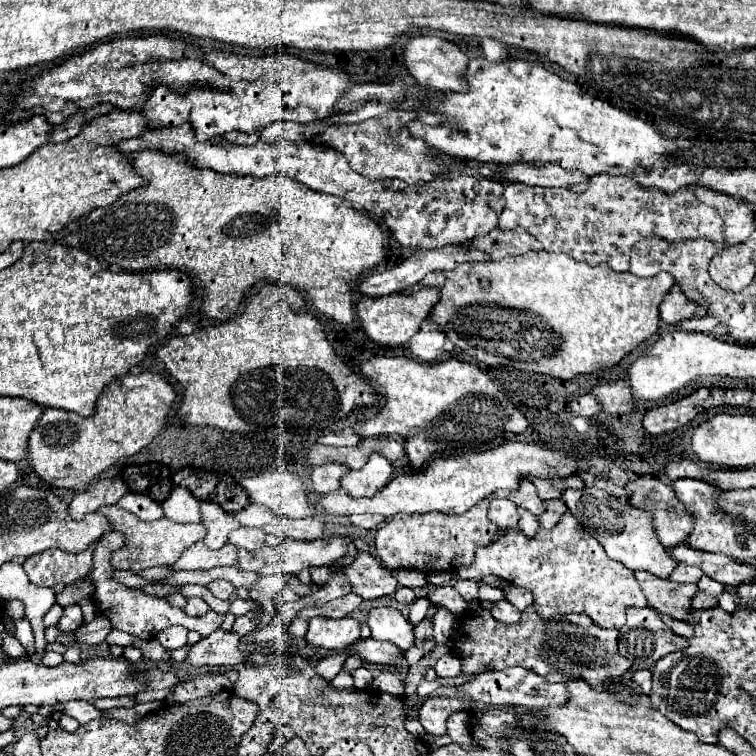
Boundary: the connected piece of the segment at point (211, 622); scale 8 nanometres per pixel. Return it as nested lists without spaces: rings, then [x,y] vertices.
[[[110,531],[106,533],[98,545],[96,545],[96,551],[94,551],[94,569],[90,571],[90,577],[96,585],[94,589],[94,601],[96,601],[96,607],[100,609],[102,615],[106,615],[112,623],[114,629],[120,629],[120,631],[126,631],[134,637],[140,637],[140,639],[154,639],[160,631],[164,631],[166,627],[172,627],[172,625],[182,625],[186,627],[188,631],[196,631],[200,633],[200,637],[208,637],[212,631],[216,631],[222,621],[224,621],[224,615],[218,615],[214,611],[208,611],[206,615],[202,617],[188,617],[182,609],[176,609],[176,607],[170,607],[164,599],[160,597],[152,597],[152,595],[144,595],[142,591],[138,589],[130,589],[122,583],[116,583],[112,579],[112,567],[110,567],[110,553],[120,549],[124,545],[124,535],[116,533],[116,531]]]

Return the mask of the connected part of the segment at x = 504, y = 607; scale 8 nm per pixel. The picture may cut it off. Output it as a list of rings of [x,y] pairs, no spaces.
[[[508,601],[494,603],[494,607],[490,609],[490,613],[498,621],[502,621],[502,623],[518,623],[520,621],[520,615],[522,615],[522,611],[516,609],[516,607],[512,607],[512,603],[508,603]]]

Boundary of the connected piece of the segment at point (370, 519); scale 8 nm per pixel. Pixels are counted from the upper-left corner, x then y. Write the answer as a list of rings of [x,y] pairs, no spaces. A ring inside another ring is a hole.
[[[352,515],[350,521],[354,525],[358,525],[358,527],[362,527],[362,529],[372,531],[372,529],[376,529],[384,521],[384,517],[380,517],[380,515]]]

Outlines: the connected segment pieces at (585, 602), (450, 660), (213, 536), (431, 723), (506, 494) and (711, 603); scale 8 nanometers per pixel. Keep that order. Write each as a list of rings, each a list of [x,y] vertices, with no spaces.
[[[564,513],[560,521],[554,525],[554,529],[544,531],[544,535],[538,533],[534,537],[526,537],[518,529],[504,531],[490,545],[478,547],[474,563],[470,567],[458,569],[458,575],[460,579],[474,579],[474,581],[484,579],[486,575],[496,575],[508,583],[528,589],[534,597],[534,609],[546,621],[562,617],[562,615],[570,615],[570,613],[584,613],[596,625],[604,629],[622,629],[626,623],[628,607],[646,607],[646,597],[634,579],[634,571],[610,559],[604,547],[600,547],[598,539],[588,535],[588,531],[580,525],[580,521],[572,513]]]
[[[452,653],[442,656],[434,666],[436,674],[440,678],[454,678],[460,674],[460,659]]]
[[[200,503],[202,523],[206,527],[204,545],[208,549],[220,549],[226,543],[226,537],[232,529],[238,529],[240,523],[226,511],[222,511],[216,503]]]
[[[428,697],[418,715],[420,723],[430,735],[444,735],[446,733],[446,721],[454,711],[464,709],[466,703],[462,699],[446,699],[446,697]]]
[[[530,481],[520,483],[520,487],[516,491],[496,491],[492,497],[504,497],[504,499],[512,499],[512,503],[516,503],[522,509],[532,511],[534,515],[542,515],[544,513],[544,505],[542,499],[536,495],[536,489]]]
[[[698,593],[696,597],[692,597],[694,609],[708,609],[708,607],[716,607],[716,605],[718,605],[716,597],[710,597],[710,595],[704,595],[704,593]]]

